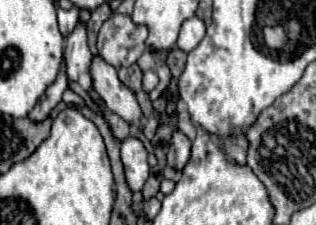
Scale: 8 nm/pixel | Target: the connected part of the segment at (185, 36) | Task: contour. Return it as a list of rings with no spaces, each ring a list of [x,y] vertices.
[[[190,17],[182,23],[182,29],[180,29],[180,37],[176,41],[176,45],[182,49],[182,51],[192,51],[204,37],[206,33],[206,27],[204,27],[204,21],[200,17]]]

